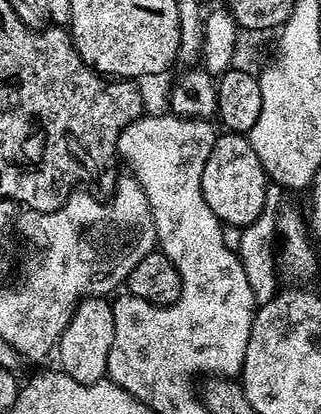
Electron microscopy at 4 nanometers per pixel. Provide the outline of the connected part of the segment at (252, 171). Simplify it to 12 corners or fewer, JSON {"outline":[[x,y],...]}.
{"outline":[[219,134],[202,174],[208,209],[244,228],[266,204],[247,136]]}

